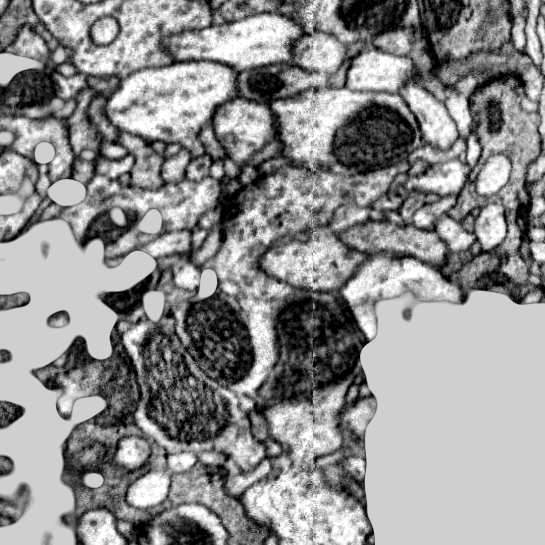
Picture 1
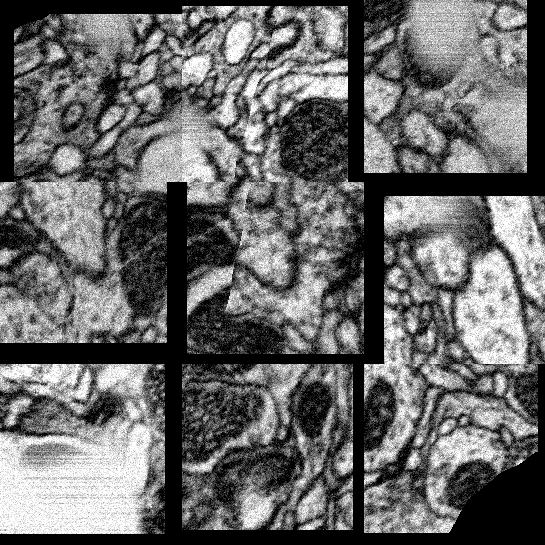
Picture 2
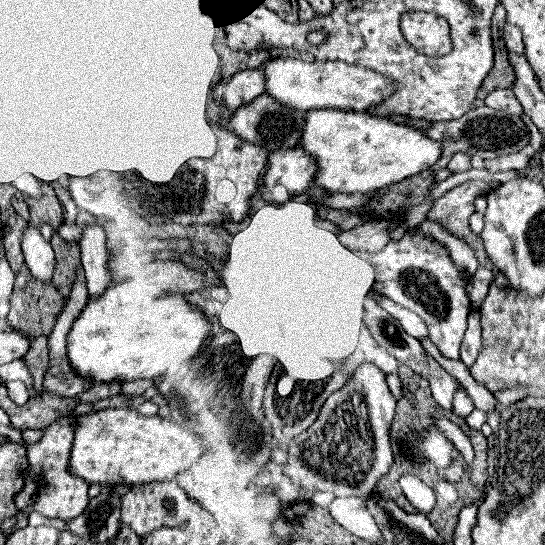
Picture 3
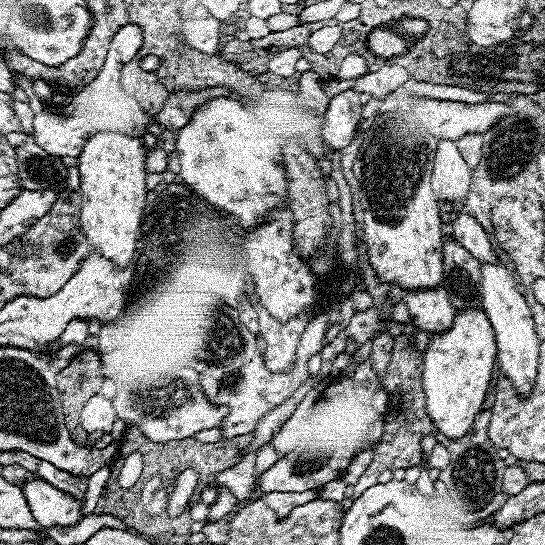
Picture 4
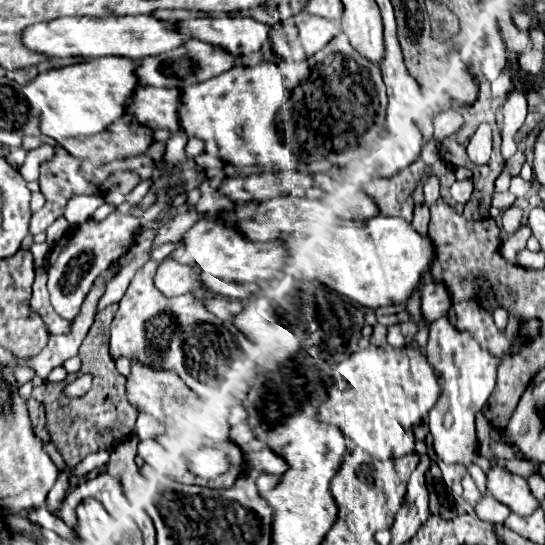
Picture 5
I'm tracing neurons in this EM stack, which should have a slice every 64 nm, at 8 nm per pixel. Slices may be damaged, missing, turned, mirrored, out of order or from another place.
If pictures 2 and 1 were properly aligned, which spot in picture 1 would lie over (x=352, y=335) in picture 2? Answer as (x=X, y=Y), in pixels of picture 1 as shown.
(x=178, y=237)

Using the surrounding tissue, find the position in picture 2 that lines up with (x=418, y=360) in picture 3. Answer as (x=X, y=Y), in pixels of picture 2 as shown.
(x=311, y=451)

